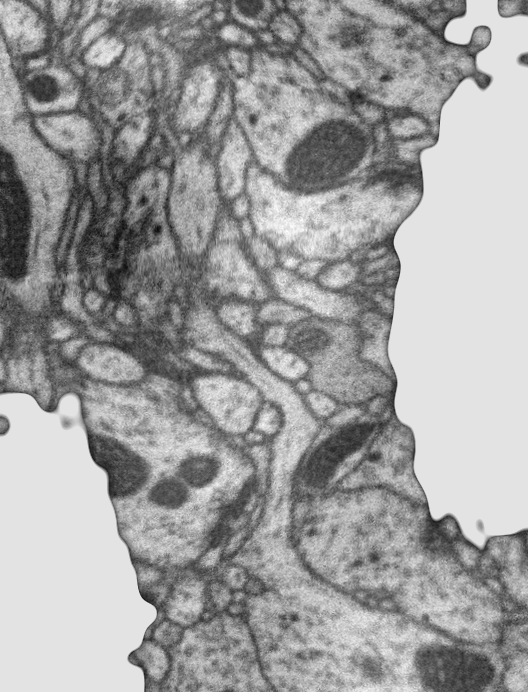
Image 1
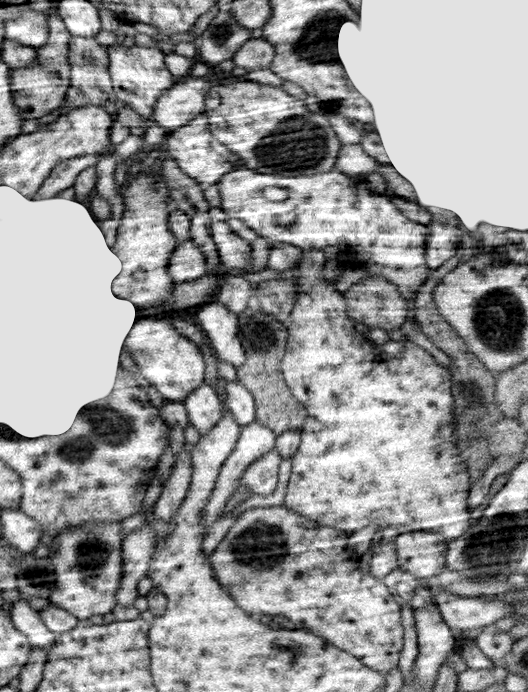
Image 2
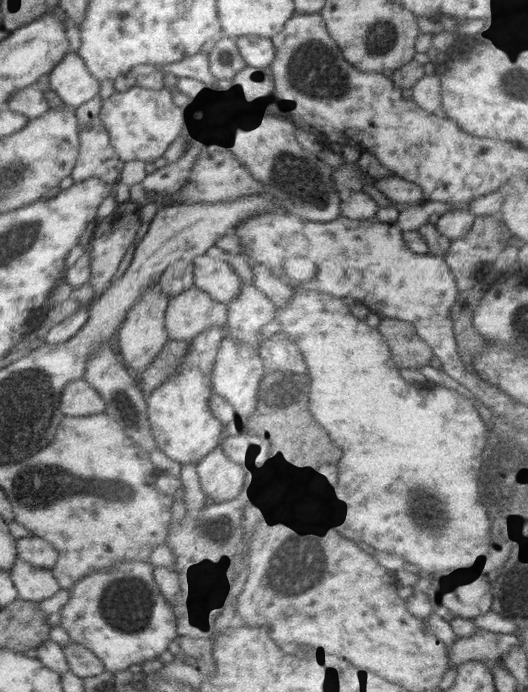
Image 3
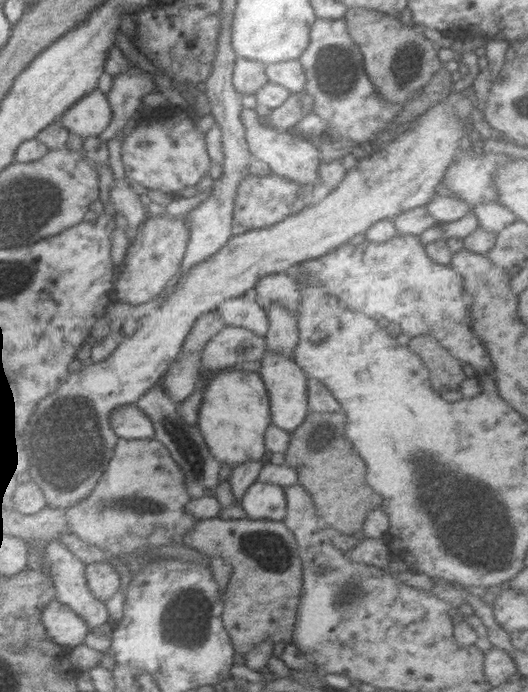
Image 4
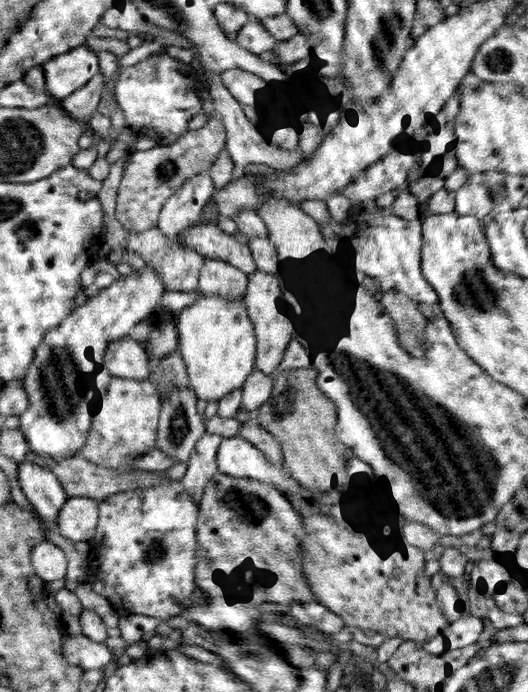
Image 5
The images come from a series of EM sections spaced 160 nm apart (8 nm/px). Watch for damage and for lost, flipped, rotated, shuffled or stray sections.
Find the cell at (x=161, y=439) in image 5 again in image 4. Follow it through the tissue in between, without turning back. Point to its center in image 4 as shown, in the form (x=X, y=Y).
(x=187, y=447)

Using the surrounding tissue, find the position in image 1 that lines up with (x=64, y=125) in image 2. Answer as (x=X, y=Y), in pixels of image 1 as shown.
(x=101, y=169)

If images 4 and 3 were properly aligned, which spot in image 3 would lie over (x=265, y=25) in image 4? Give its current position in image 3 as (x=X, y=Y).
(x=241, y=4)

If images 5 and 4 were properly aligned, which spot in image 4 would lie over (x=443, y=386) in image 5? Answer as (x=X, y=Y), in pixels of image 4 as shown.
(x=470, y=441)

